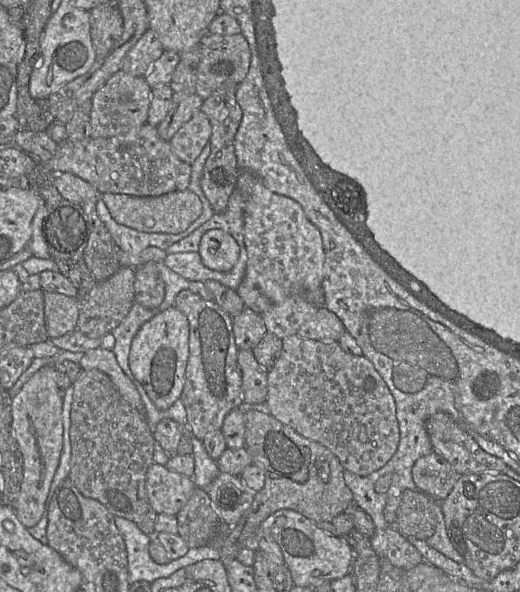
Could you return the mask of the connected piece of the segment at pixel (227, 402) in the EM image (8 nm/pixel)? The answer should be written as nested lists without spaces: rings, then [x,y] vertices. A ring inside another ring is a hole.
[[[189,289],[177,294],[174,306],[186,316],[189,323],[189,356],[180,400],[186,409],[189,432],[203,440],[210,432],[222,429],[224,418],[231,410],[244,407],[233,316],[214,300],[204,300]]]

